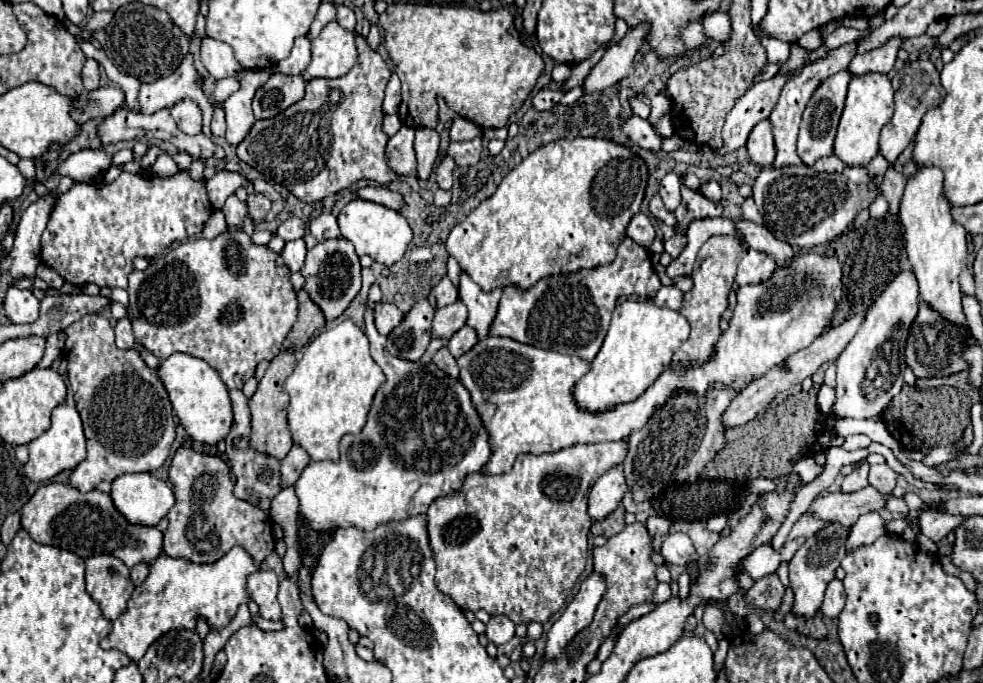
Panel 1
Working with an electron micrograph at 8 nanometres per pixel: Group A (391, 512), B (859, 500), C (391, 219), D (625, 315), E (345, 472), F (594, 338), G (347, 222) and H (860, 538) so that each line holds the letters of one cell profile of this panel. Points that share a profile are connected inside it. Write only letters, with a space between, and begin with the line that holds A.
A E
B
C G
D
F
H

